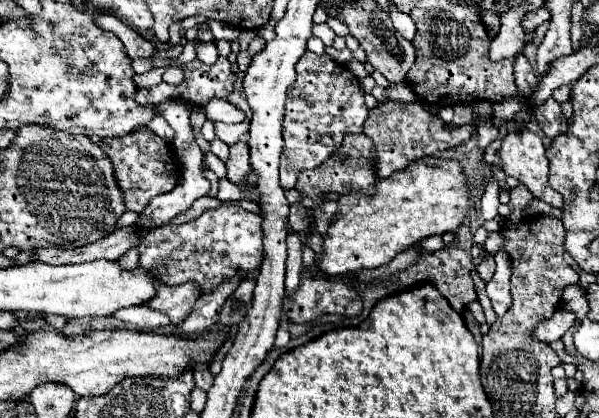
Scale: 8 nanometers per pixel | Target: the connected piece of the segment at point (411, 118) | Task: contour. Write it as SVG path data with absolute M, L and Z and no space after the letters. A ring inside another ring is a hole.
M388 100L384 104L378 104L374 110L370 110L370 118L366 122L366 134L372 138L378 162L376 162L376 174L378 178L388 178L390 174L406 168L410 162L422 158L422 156L434 156L442 150L448 150L464 140L468 140L474 132L474 124L462 126L462 128L448 128L438 116L432 116L422 108L420 102L404 104Z

